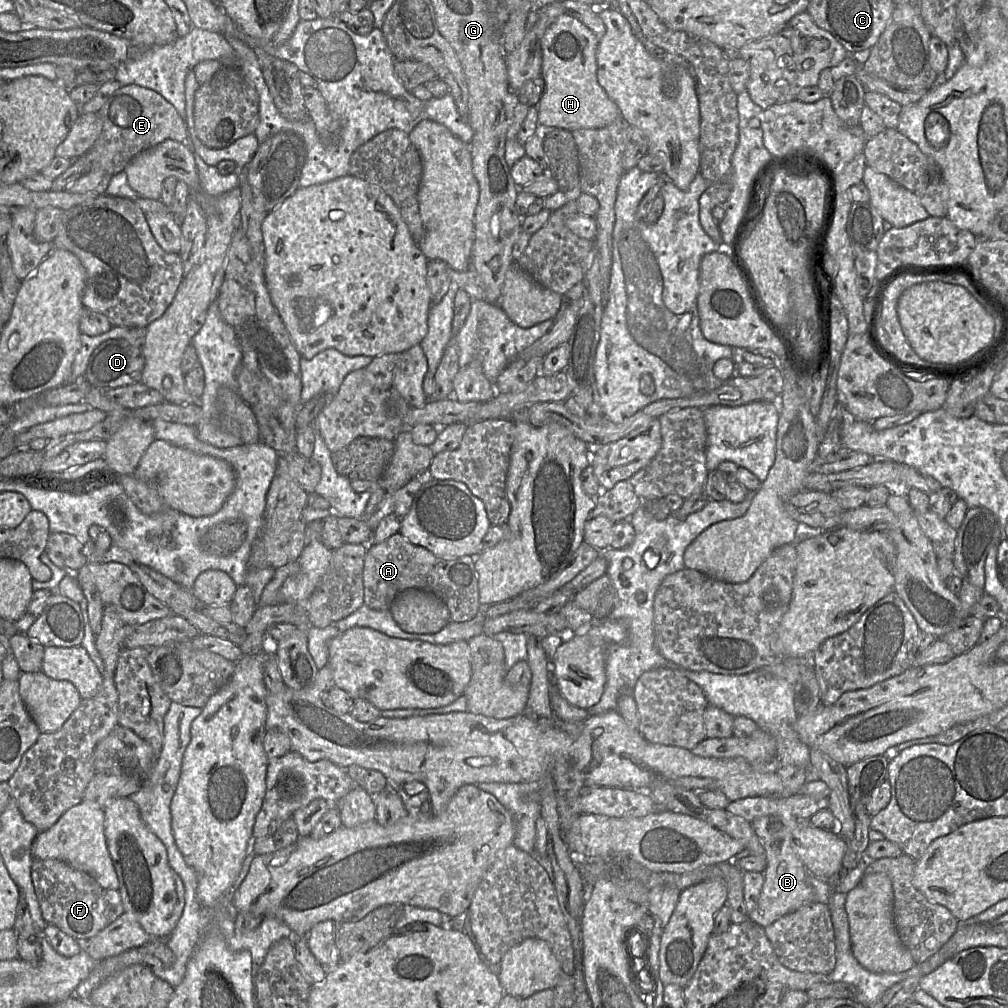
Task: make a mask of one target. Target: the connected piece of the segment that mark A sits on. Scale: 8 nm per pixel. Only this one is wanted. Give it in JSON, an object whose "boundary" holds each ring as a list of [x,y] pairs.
{"boundary":[[[400,533],[393,534],[380,543],[369,543],[363,566],[363,605],[378,611],[389,610],[394,598],[409,588],[435,594],[446,604],[450,622],[469,621],[477,615],[480,608],[474,557],[466,555],[444,560],[428,549],[411,543]]]}

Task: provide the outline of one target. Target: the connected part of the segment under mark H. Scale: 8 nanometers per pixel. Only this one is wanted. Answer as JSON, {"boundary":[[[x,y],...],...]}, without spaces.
{"boundary":[[[563,14],[548,28],[542,39],[544,92],[537,103],[538,123],[569,131],[600,129],[622,117],[618,106],[597,80],[596,52],[599,39],[577,19]]]}

